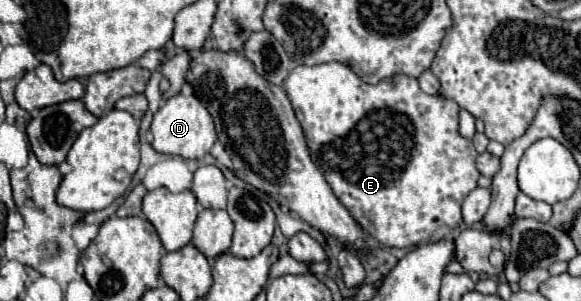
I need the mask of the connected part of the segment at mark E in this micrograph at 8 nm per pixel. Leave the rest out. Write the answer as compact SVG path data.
M321 63L321 65L297 65L291 75L285 79L285 93L295 109L295 115L303 127L311 157L315 161L315 165L323 171L327 183L331 185L333 193L337 195L337 199L349 209L349 213L353 215L353 219L371 235L375 237L381 245L389 245L389 247L413 247L413 245L421 245L431 241L433 233L441 227L449 227L455 229L461 223L461 203L465 199L465 195L469 195L475 187L477 187L477 179L479 179L479 171L475 167L475 159L477 159L477 151L473 147L473 141L465 139L459 135L459 105L453 99L445 99L441 95L427 95L421 91L417 79L407 77L407 75L395 75L391 79L383 79L383 83L377 85L369 85L363 83L363 79L359 79L347 65L343 63Z

